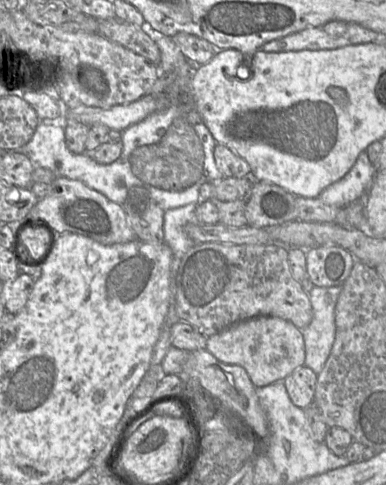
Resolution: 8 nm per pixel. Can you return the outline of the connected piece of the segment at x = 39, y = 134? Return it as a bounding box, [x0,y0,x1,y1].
[21,22,224,365]

